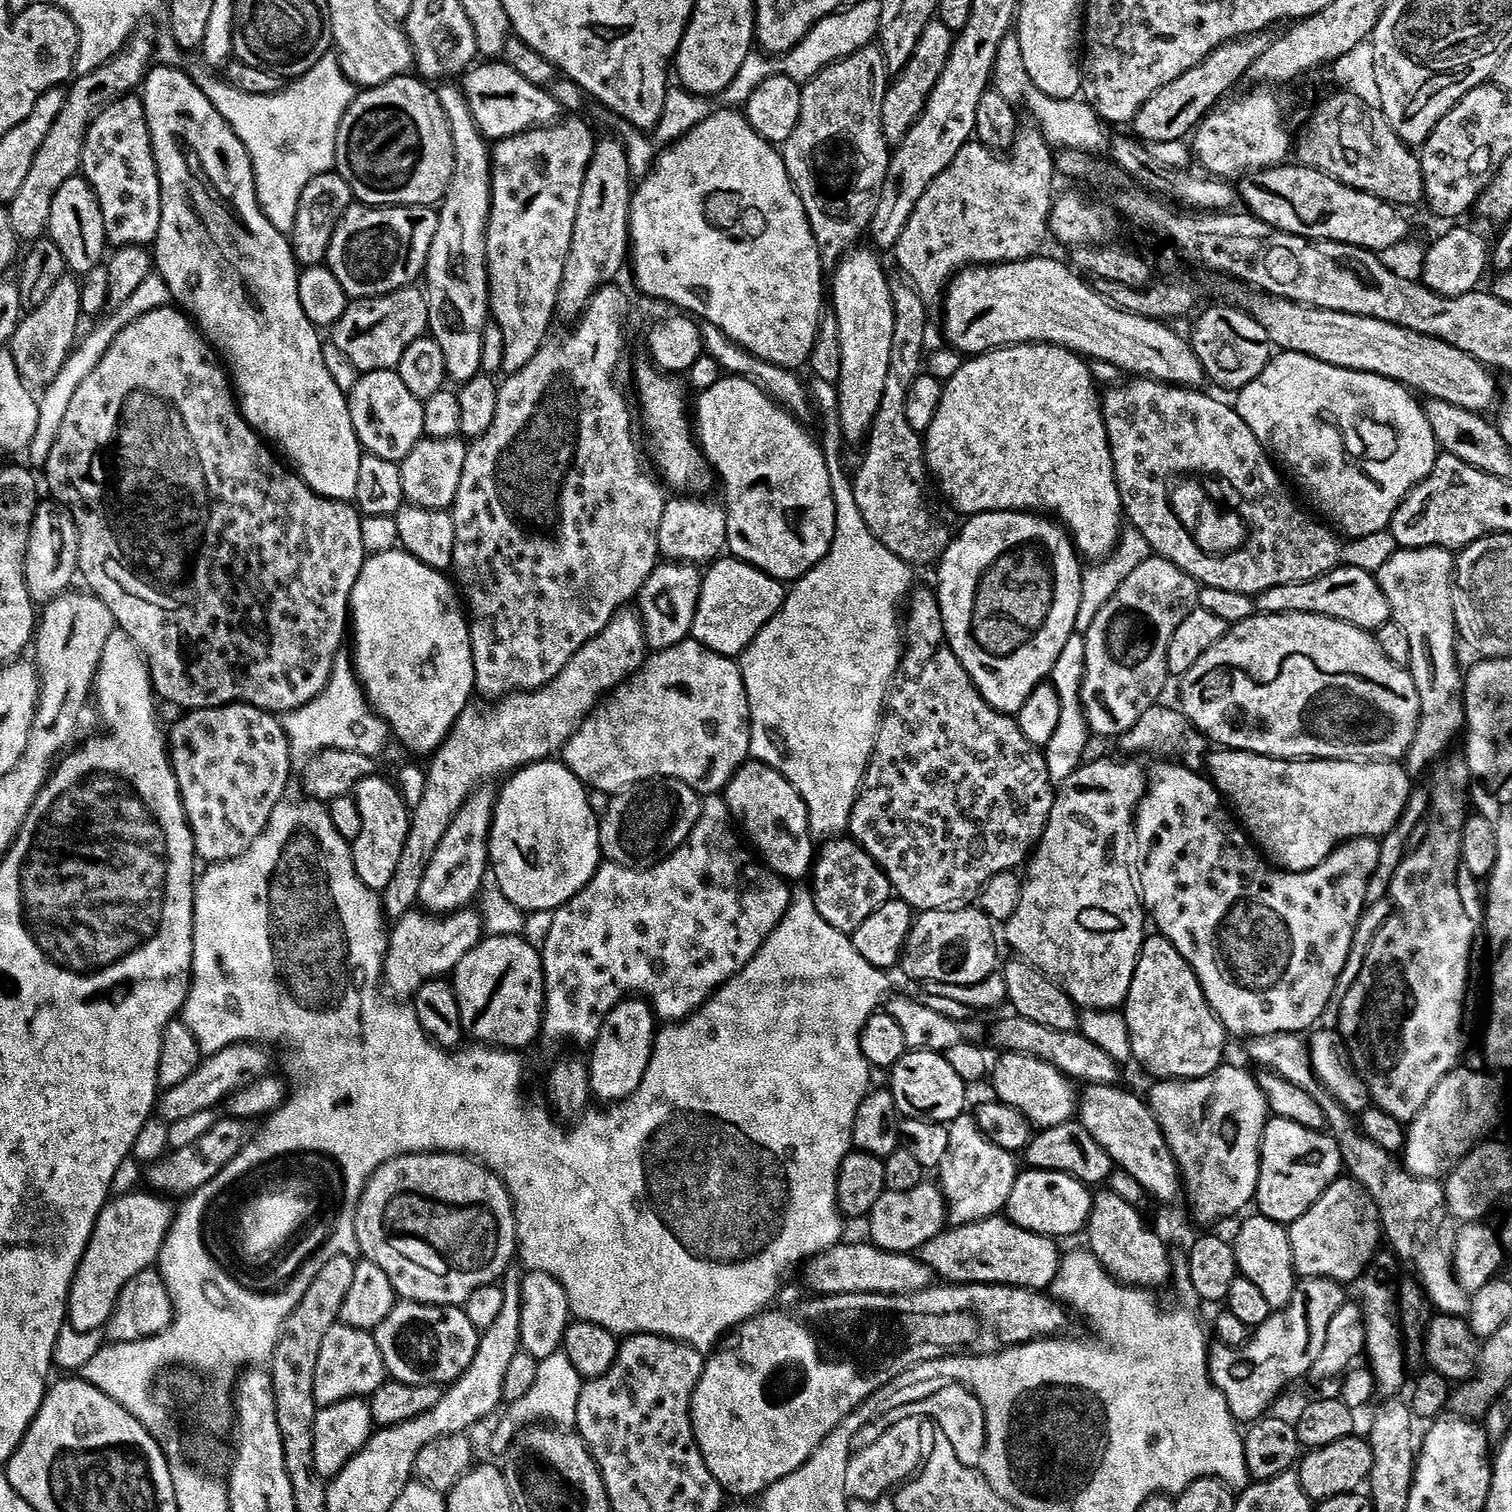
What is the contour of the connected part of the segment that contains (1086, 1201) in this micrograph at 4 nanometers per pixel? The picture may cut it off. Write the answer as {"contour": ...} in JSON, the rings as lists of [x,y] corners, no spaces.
{"contour":[[[1028,1168],[1021,1171],[1014,1182],[1006,1216],[1022,1226],[1022,1230],[1030,1230],[1043,1236],[1061,1238],[1060,1236],[1076,1236],[1079,1232],[1081,1235],[1088,1227],[1092,1197],[1089,1185],[1070,1174]]]}

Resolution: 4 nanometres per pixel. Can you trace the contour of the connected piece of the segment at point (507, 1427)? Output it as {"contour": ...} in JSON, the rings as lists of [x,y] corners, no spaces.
{"contour":[[[559,1350],[545,1360],[540,1361],[538,1366],[538,1378],[534,1381],[530,1394],[521,1398],[519,1402],[507,1405],[504,1417],[496,1424],[496,1433],[492,1436],[492,1448],[501,1454],[507,1453],[508,1447],[522,1429],[537,1422],[547,1422],[549,1425],[565,1430],[575,1429],[576,1415],[578,1414],[578,1398],[582,1394],[585,1381],[574,1370],[570,1358],[566,1358],[563,1350]]]}

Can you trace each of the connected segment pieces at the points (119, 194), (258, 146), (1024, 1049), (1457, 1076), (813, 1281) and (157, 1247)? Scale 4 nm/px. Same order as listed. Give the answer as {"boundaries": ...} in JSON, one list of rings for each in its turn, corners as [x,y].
{"boundaries":[[[[139,95],[123,96],[113,104],[107,104],[96,115],[86,134],[80,172],[84,179],[90,182],[94,194],[98,194],[98,202],[102,206],[102,218],[106,218],[109,245],[116,248],[125,248],[131,244],[155,245],[158,226],[162,222],[160,175],[156,169],[156,155],[152,149],[152,135],[148,129],[144,102]]],[[[329,54],[321,58],[313,68],[311,68],[305,76],[297,76],[291,81],[289,86],[281,87],[279,92],[274,93],[273,96],[266,94],[242,94],[242,90],[238,90],[234,85],[229,84],[227,79],[218,77],[216,74],[208,74],[212,76],[195,77],[195,82],[202,90],[202,94],[206,94],[206,98],[210,98],[210,102],[214,102],[214,110],[218,110],[218,114],[222,114],[222,118],[234,130],[234,134],[238,134],[238,138],[246,146],[246,150],[252,159],[252,169],[256,175],[256,193],[258,194],[258,202],[262,206],[262,210],[266,214],[266,218],[270,218],[270,222],[278,231],[285,234],[291,234],[294,230],[294,218],[298,218],[298,198],[302,198],[302,190],[306,190],[306,186],[310,186],[310,182],[314,178],[318,178],[318,174],[326,174],[333,171],[336,166],[336,139],[338,138],[338,126],[342,122],[342,118],[346,114],[346,110],[352,105],[352,99],[358,95],[357,85],[349,80],[348,76],[342,70],[342,66],[338,63],[335,55]]],[[[1008,1014],[1005,1020],[1000,1020],[993,1026],[992,1044],[1000,1048],[1001,1053],[1017,1052],[1027,1056],[1037,1056],[1039,1060],[1050,1062],[1069,1080],[1084,1086],[1121,1083],[1121,1065],[1112,1060],[1104,1050],[1098,1050],[1098,1046],[1094,1046],[1094,1042],[1090,1042],[1090,1038],[1086,1038],[1078,1030],[1075,1032],[1046,1030],[1046,1026],[1038,1026],[1038,1022],[1030,1022],[1021,1016]]],[[[1457,1067],[1437,1086],[1424,1109],[1407,1129],[1406,1166],[1415,1176],[1439,1181],[1447,1172],[1455,1168],[1457,1171],[1485,1139],[1483,1136],[1500,1120],[1504,1092],[1499,1082],[1487,1076],[1492,1075],[1487,1071],[1475,1072],[1464,1067]]],[[[871,1242],[836,1244],[821,1256],[813,1256],[807,1261],[803,1265],[803,1272],[805,1280],[803,1283],[807,1291],[817,1297],[845,1296],[846,1294],[905,1296],[915,1292],[924,1292],[934,1284],[934,1273],[915,1255],[886,1252]]],[[[137,1190],[128,1196],[109,1199],[104,1205],[100,1217],[96,1220],[92,1237],[86,1246],[84,1257],[78,1266],[72,1289],[68,1295],[67,1323],[76,1332],[99,1333],[107,1329],[124,1287],[134,1278],[138,1278],[138,1274],[149,1271],[159,1261],[160,1251],[166,1242],[174,1219],[174,1208],[168,1204],[171,1203],[159,1194],[153,1194],[148,1190]]]]}

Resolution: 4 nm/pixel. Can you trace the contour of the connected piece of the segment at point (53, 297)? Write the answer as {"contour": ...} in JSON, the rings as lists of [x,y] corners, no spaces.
{"contour":[[[75,275],[64,276],[46,297],[46,302],[31,309],[21,319],[12,336],[10,351],[18,366],[18,374],[24,379],[24,383],[33,389],[43,390],[50,382],[54,382],[54,378],[58,378],[58,370],[62,370],[62,366],[72,355],[72,349],[78,343],[78,337],[81,335],[80,320],[82,321],[84,316],[80,286],[81,281]]]}

